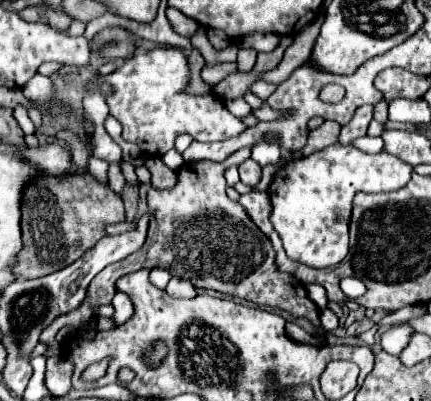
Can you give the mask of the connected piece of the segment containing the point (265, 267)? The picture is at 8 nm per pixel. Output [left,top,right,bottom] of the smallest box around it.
[42,147,326,358]

